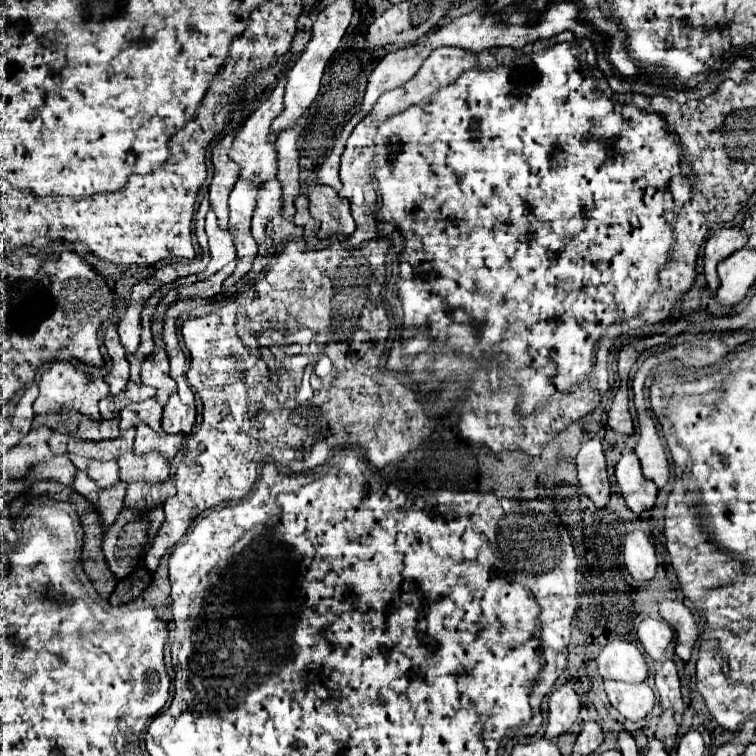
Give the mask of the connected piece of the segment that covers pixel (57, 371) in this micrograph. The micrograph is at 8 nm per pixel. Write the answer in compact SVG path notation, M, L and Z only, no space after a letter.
M58 361L54 365L50 365L42 379L38 381L40 387L40 397L34 403L34 413L42 415L42 413L60 413L60 411L76 411L82 413L94 421L100 421L100 413L98 413L98 403L100 399L108 397L108 385L106 381L98 379L98 377L86 377L84 373L80 373L74 365Z

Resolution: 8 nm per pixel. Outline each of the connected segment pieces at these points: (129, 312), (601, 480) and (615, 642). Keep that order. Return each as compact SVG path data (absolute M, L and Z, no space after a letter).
M134 301L128 305L120 325L118 325L118 335L120 335L120 343L124 345L124 349L128 353L136 353L138 345L140 345L140 313L142 313L144 301Z
M598 437L584 443L584 447L576 457L576 465L578 465L578 481L584 493L594 501L598 509L608 507L610 483L606 475L606 459Z
M618 637L610 639L598 657L600 677L626 681L626 683L642 683L648 679L648 665L642 651L628 641Z

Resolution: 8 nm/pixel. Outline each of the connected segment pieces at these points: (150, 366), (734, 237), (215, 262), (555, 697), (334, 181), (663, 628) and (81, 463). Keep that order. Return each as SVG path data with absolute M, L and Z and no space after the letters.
M158 349L142 363L142 383L156 389L156 401L164 407L168 397L176 391L176 381L168 375L169 358L164 350Z
M720 227L714 229L706 249L704 249L704 273L706 273L706 287L712 295L716 295L718 287L720 287L720 279L716 275L716 265L720 261L724 261L726 257L730 257L730 253L734 253L734 249L742 249L746 245L746 235L742 233L742 229L736 227Z
M208 211L208 215L206 215L206 235L208 235L208 243L210 243L210 263L208 263L208 267L206 267L204 271L200 271L198 275L180 278L174 285L204 281L204 279L208 279L210 275L218 273L222 267L226 267L230 261L236 259L234 243L232 243L230 233L218 229L216 217L214 217L212 211Z
M568 685L558 687L548 701L546 739L554 739L562 733L568 733L578 719L578 711L580 711L578 695Z
M324 161L320 171L318 171L318 183L330 185L332 189L340 191L342 183L340 183L340 177L338 177L338 163L340 161Z
M644 619L638 625L638 641L642 643L644 651L654 659L660 661L666 647L670 645L670 641L674 639L674 633L670 629L670 625L666 621L656 621L656 619Z
M68 453L68 459L76 465L78 471L84 471L102 489L114 487L118 483L120 467L116 461L86 461L86 459L72 455L72 453Z

